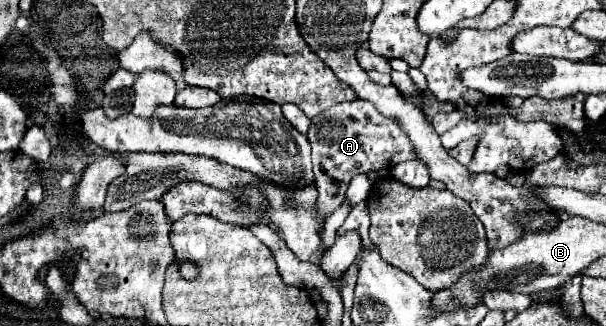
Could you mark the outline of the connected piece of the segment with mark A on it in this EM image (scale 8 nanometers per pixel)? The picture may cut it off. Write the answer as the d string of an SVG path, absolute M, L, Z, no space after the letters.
M360 99L340 103L316 115L308 129L308 141L312 145L314 185L318 189L320 219L326 219L344 201L344 193L354 175L392 169L392 165L408 161L408 155L412 155L408 137L400 131L400 127L396 127L392 119L384 119L384 115L380 115L372 103L364 103Z

